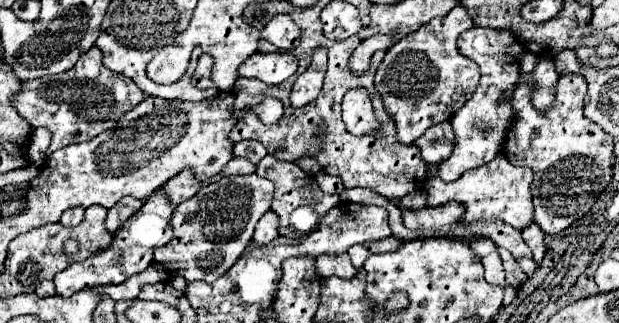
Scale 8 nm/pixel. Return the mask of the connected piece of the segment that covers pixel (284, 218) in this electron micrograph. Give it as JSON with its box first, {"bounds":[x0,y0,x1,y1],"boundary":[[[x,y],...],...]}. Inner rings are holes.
{"bounds":[256,156,340,238],"boundary":[[[264,156],[256,166],[256,174],[272,180],[274,184],[272,210],[280,216],[280,224],[278,224],[280,236],[304,238],[308,232],[312,232],[312,228],[316,228],[316,224],[320,222],[320,216],[324,216],[324,212],[328,212],[332,206],[336,206],[340,202],[338,195],[322,192],[314,180],[314,176],[304,172],[302,168],[298,168],[292,162],[280,162],[272,156]]]}

